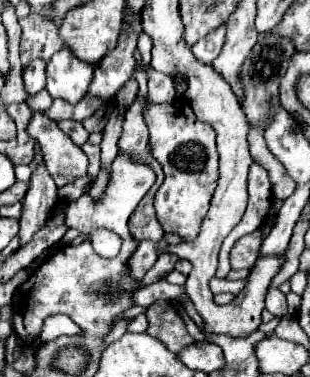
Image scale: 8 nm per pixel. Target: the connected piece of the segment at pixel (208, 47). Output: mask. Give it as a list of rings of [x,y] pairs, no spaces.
[[[219,26],[217,30],[213,30],[213,34],[207,34],[205,38],[201,38],[201,42],[193,44],[193,54],[205,64],[213,62],[225,44],[226,32],[227,26]]]

